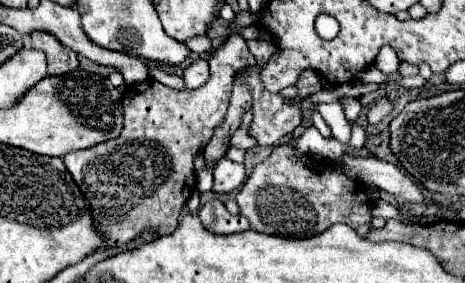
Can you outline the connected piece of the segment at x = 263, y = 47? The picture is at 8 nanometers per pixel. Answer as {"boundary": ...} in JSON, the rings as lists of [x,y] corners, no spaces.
{"boundary":[[[262,38],[248,40],[248,46],[250,46],[250,52],[256,58],[258,65],[266,63],[266,58],[270,58],[276,52],[276,46],[273,43],[266,42],[266,40],[262,40]]]}

